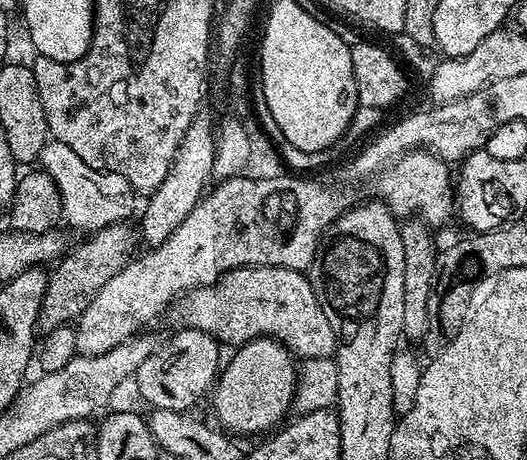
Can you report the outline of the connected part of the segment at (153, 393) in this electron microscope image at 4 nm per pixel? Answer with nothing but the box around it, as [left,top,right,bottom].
[134,328,222,412]

